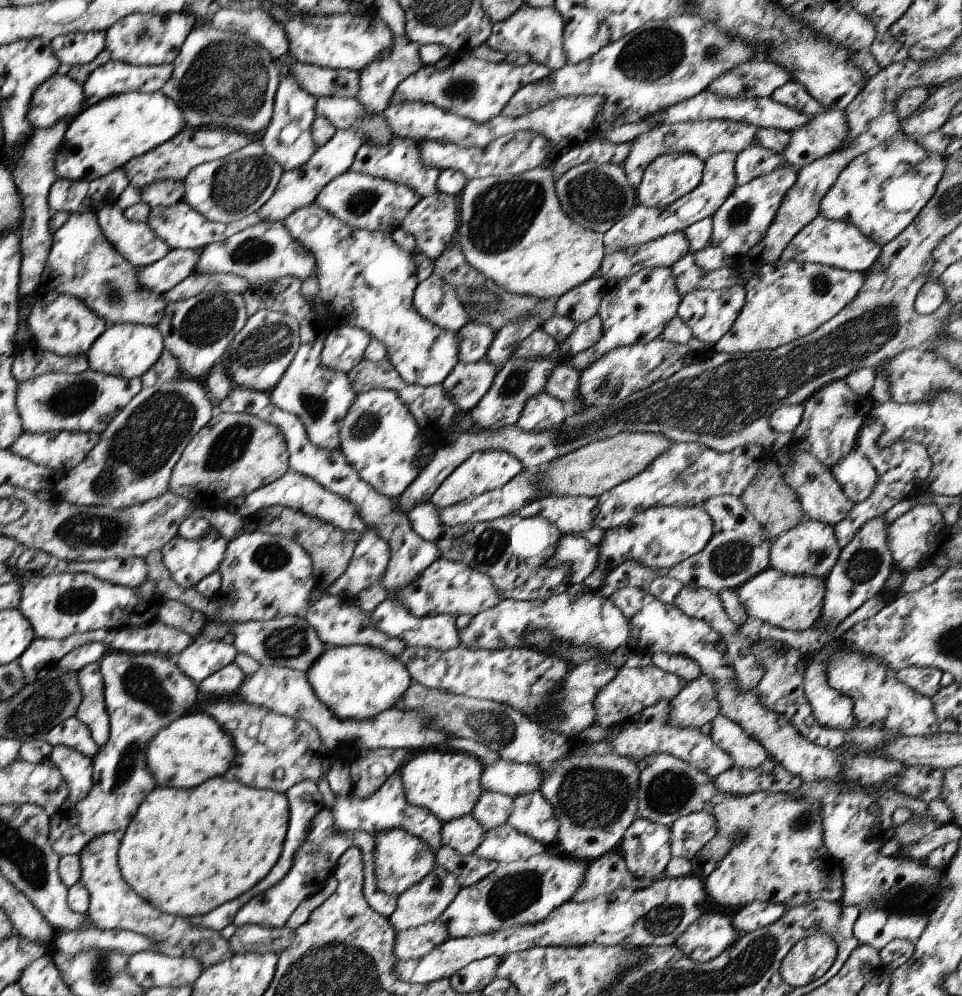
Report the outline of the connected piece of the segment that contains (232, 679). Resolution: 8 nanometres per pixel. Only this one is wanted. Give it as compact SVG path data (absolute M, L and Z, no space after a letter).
M230 663L226 665L224 668L217 670L214 674L211 674L208 678L205 678L197 688L200 691L200 694L206 694L206 696L212 696L211 700L214 699L214 694L219 698L224 698L224 696L230 696L232 692L235 692L237 688L242 684L243 678L245 674L240 670L240 667L236 663Z

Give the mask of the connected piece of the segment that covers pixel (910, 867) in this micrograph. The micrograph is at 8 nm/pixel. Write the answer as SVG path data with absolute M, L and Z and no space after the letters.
M856 785L852 790L840 792L833 802L822 807L824 844L831 856L839 860L843 870L840 903L859 905L859 917L853 924L853 933L860 946L868 945L880 950L894 939L918 938L924 932L928 921L926 913L913 910L894 912L889 907L889 899L899 891L938 885L943 871L904 854L884 856L881 848L891 840L896 830L897 825L892 821L896 808L907 807L913 813L913 819L923 820L929 816L927 806L924 800L904 795L896 789L887 789L884 785L869 789Z

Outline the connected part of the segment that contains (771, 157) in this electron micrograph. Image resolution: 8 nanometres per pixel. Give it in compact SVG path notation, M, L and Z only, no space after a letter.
M754 142L737 154L735 162L735 179L737 185L743 185L756 177L770 174L778 167L786 166L787 162L782 154L773 153L772 150Z

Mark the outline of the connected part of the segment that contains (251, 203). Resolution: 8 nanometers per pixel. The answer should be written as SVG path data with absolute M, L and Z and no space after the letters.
M256 139L226 158L195 166L183 180L185 201L210 221L233 223L257 213L268 202L284 171Z

